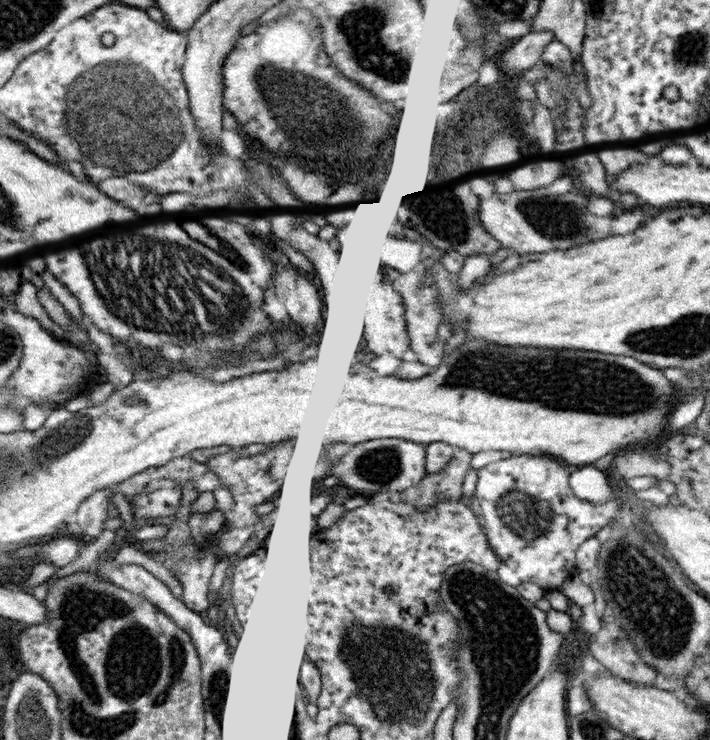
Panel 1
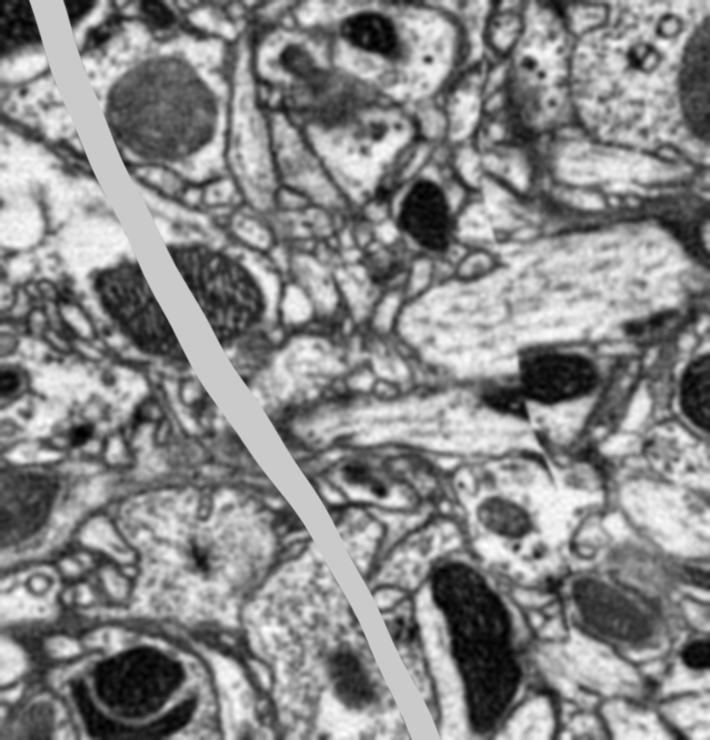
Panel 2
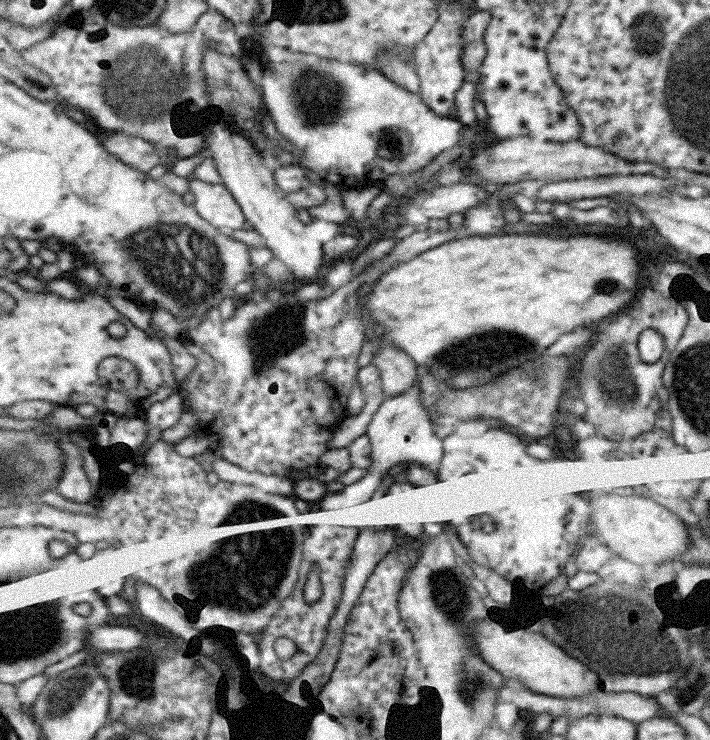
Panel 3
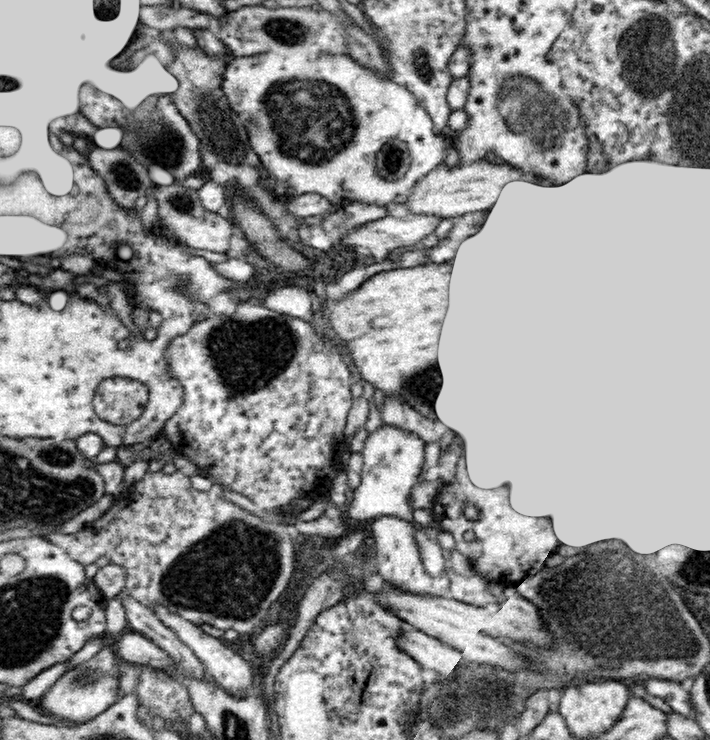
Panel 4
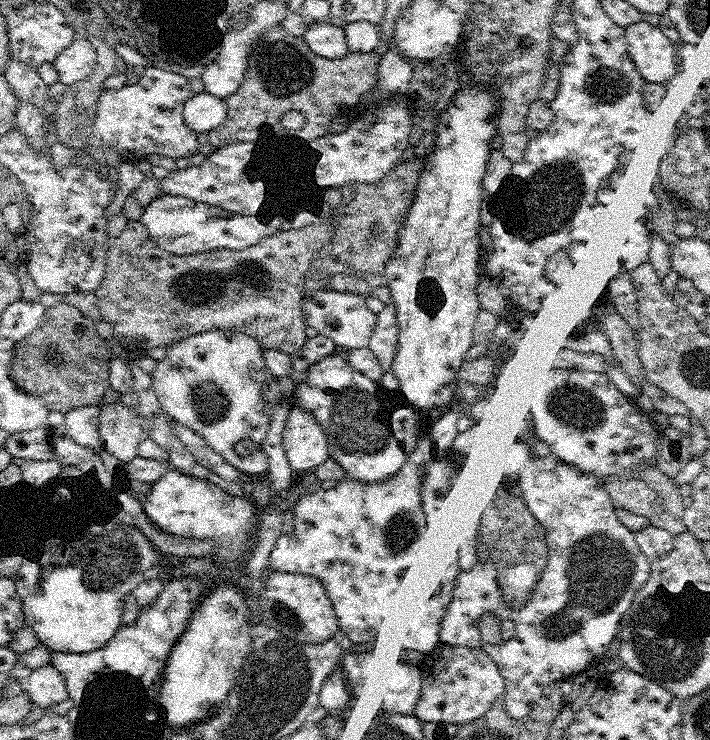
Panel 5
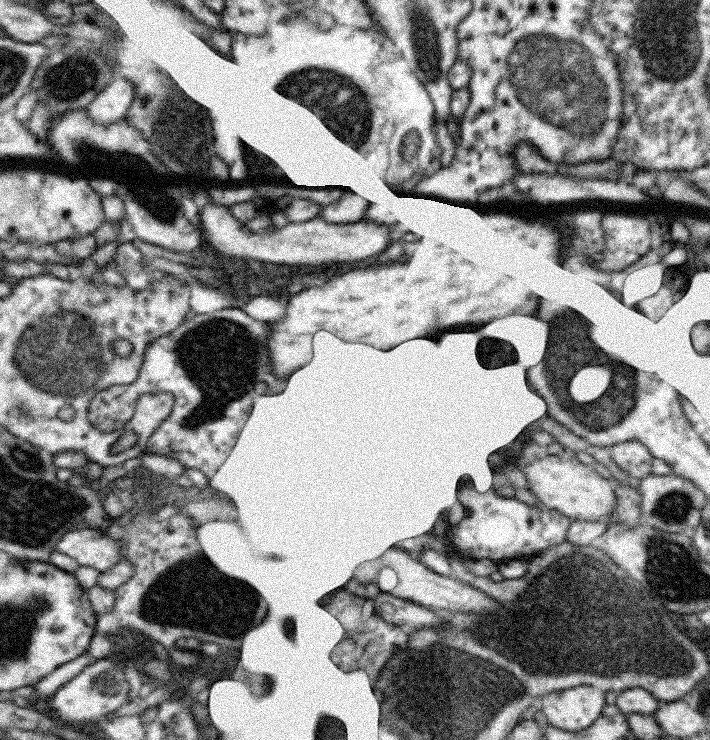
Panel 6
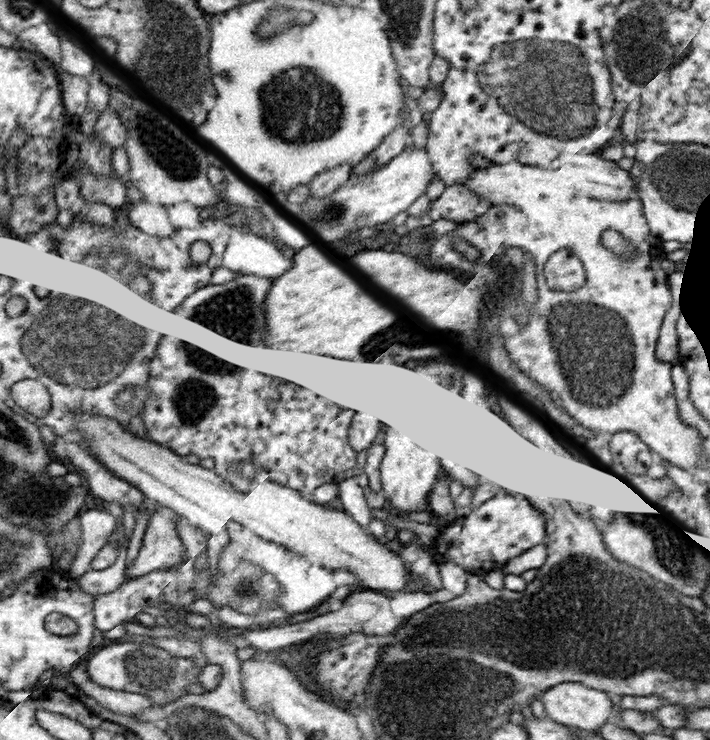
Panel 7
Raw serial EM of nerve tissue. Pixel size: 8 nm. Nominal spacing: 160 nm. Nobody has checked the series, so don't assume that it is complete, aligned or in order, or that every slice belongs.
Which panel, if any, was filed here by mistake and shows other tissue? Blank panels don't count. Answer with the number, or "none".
5

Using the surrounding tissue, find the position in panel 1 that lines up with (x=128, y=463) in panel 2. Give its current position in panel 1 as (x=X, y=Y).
(x=123, y=432)

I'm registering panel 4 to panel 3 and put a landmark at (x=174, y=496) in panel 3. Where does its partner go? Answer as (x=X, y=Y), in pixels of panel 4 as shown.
(x=169, y=514)

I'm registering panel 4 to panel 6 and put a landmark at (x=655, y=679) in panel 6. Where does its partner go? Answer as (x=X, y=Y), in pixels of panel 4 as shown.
(x=669, y=667)

